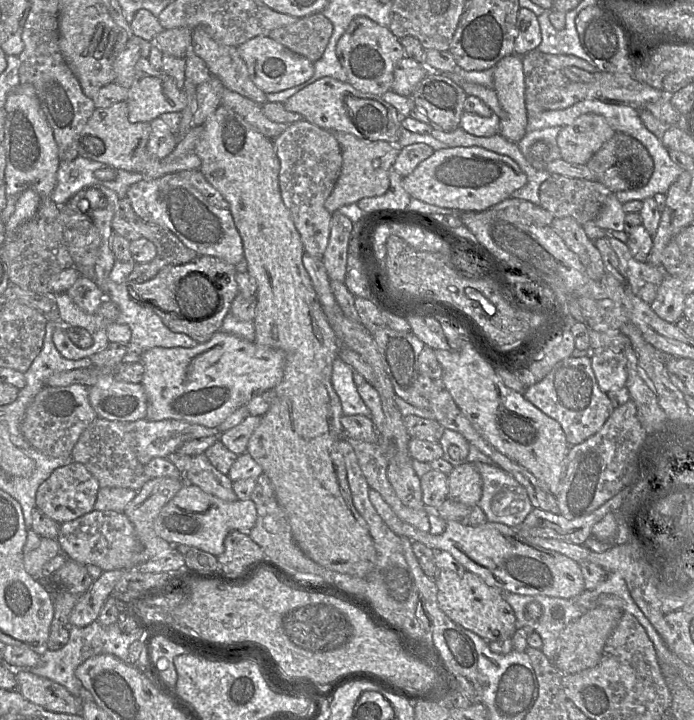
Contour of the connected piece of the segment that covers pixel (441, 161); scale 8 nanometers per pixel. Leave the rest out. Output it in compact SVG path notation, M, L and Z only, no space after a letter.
M479 146L435 150L402 180L402 186L411 198L441 208L469 212L490 209L526 183L526 174L512 158Z

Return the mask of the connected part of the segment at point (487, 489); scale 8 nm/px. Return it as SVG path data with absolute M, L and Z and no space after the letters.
M474 463L483 481L478 506L490 522L519 526L534 508L525 488L495 464Z

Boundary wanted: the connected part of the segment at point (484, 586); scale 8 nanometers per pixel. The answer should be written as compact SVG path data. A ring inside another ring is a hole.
M440 569L434 580L439 607L455 624L474 632L489 643L513 637L517 630L516 616L501 590L489 586L482 578L469 571L460 575L451 570Z

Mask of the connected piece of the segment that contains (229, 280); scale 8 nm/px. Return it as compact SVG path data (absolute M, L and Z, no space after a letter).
M198 256L191 262L181 265L167 265L152 279L143 282L126 282L126 289L130 297L139 304L150 307L174 333L183 333L198 344L205 343L220 331L225 316L230 311L233 300L239 294L235 276L238 273L231 265L217 257Z

